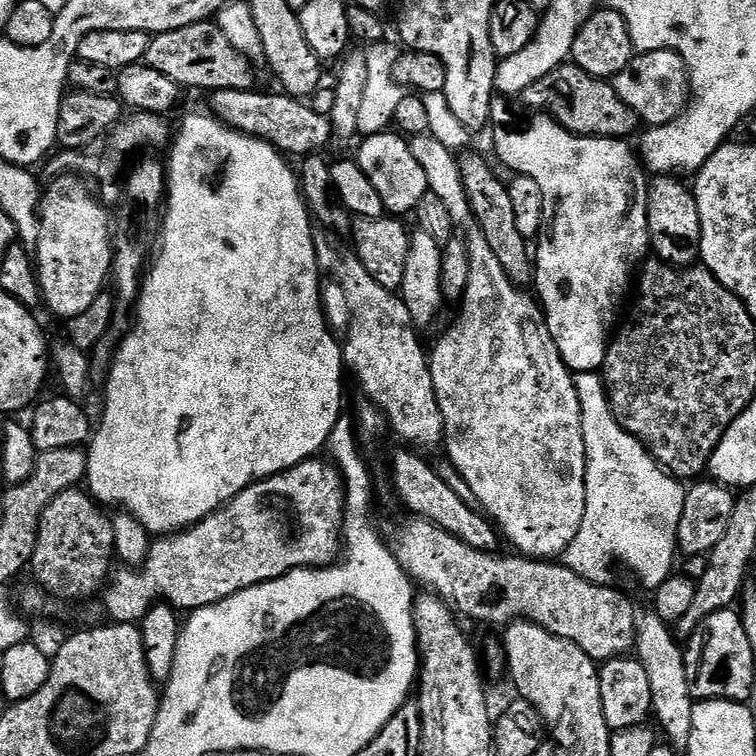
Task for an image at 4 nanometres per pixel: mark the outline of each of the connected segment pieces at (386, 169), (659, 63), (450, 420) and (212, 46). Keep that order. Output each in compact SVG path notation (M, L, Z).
M392 130L365 135L360 141L360 153L355 153L354 159L362 174L370 178L374 190L378 190L378 198L382 198L385 213L396 218L407 217L407 212L408 215L415 213L418 202L422 202L422 198L429 191L426 172L419 165L418 158L414 158L411 143Z
M654 50L633 55L632 61L610 81L612 89L634 110L637 121L648 126L669 124L680 117L690 99L688 67L674 50Z
M472 230L472 233L466 236L466 243L470 254L470 276L466 282L464 295L458 304L460 313L457 314L456 321L441 334L440 341L430 348L428 356L432 389L444 423L442 448L448 451L448 456L452 459L452 468L459 473L466 486L473 492L474 501L482 509L483 515L487 516L493 525L498 526L503 539L507 543L509 540L516 547L513 549L525 558L551 561L553 558L563 557L570 542L574 542L574 534L578 534L578 526L582 526L582 514L586 514L586 446L582 434L582 414L576 381L573 373L569 372L568 367L562 362L558 354L558 346L554 346L554 338L550 334L547 322L544 321L544 313L539 303L531 295L528 297L524 293L527 291L521 290L512 283L502 270L498 258L494 258L494 250L490 250L490 246L479 230Z
M206 20L151 37L143 63L158 70L158 74L166 74L166 78L184 90L205 88L205 93L211 94L218 90L249 91L257 87L256 76L248 69L249 61L226 42L226 34L222 34L215 22Z

